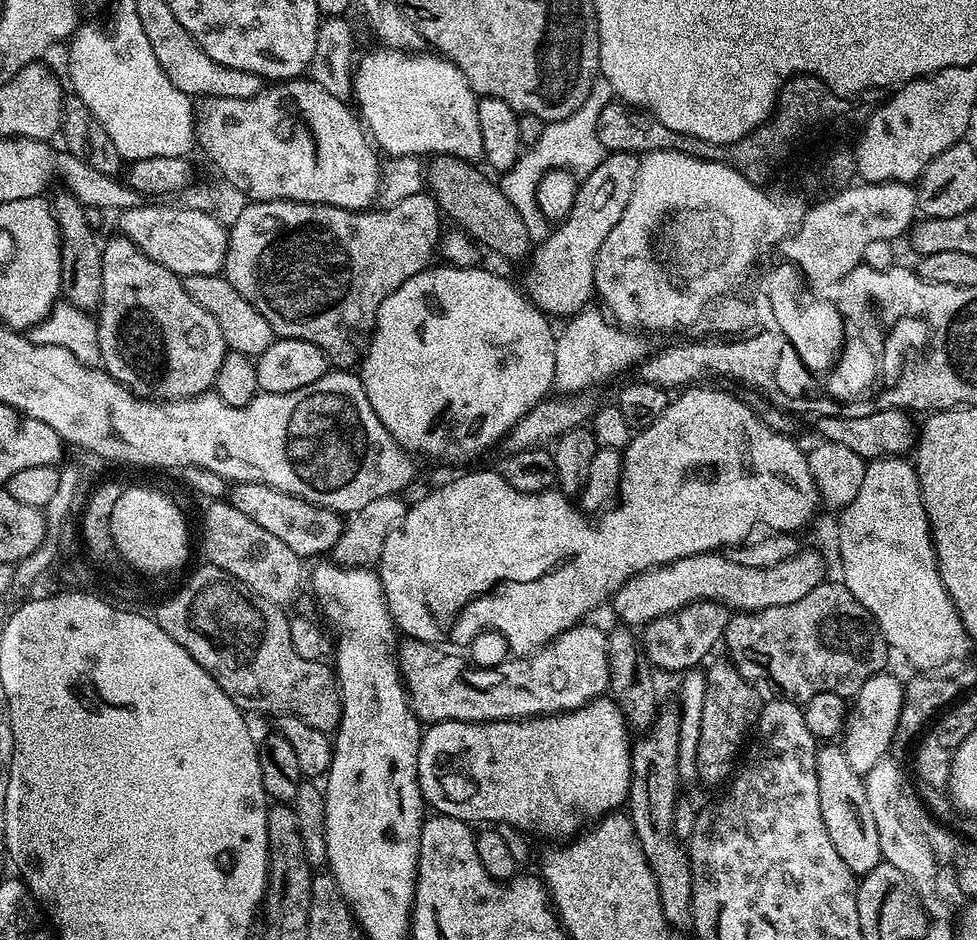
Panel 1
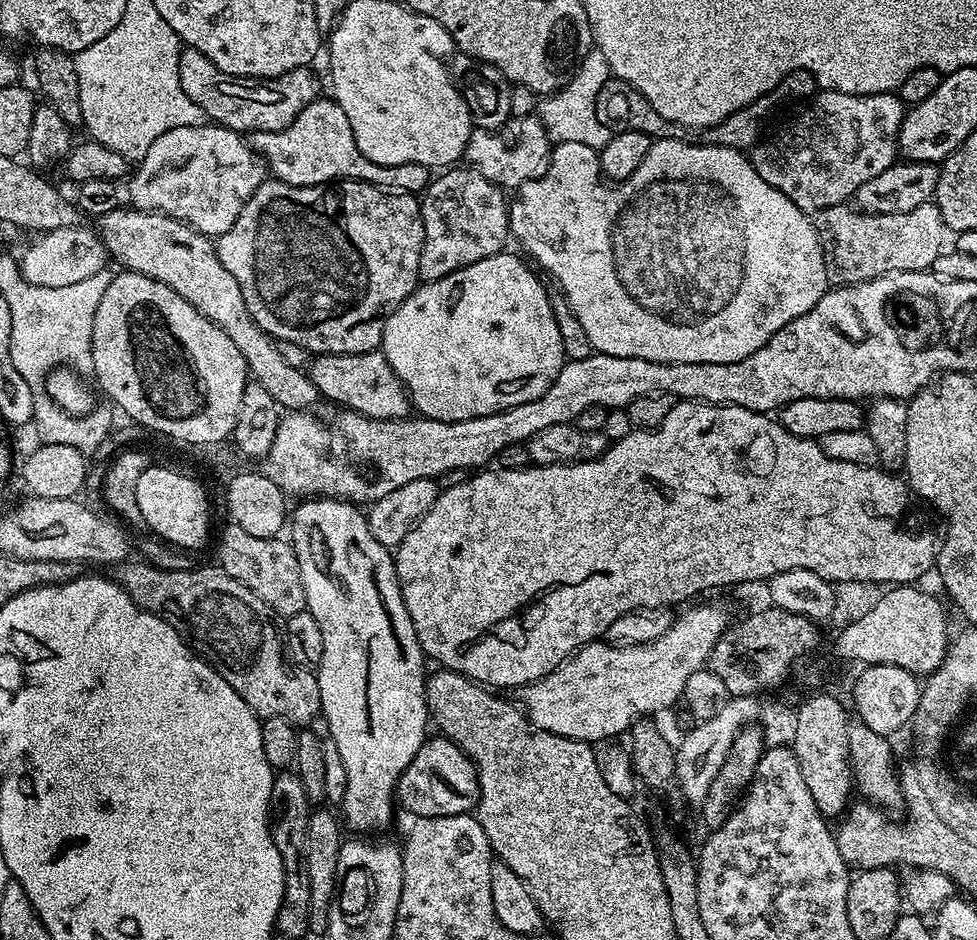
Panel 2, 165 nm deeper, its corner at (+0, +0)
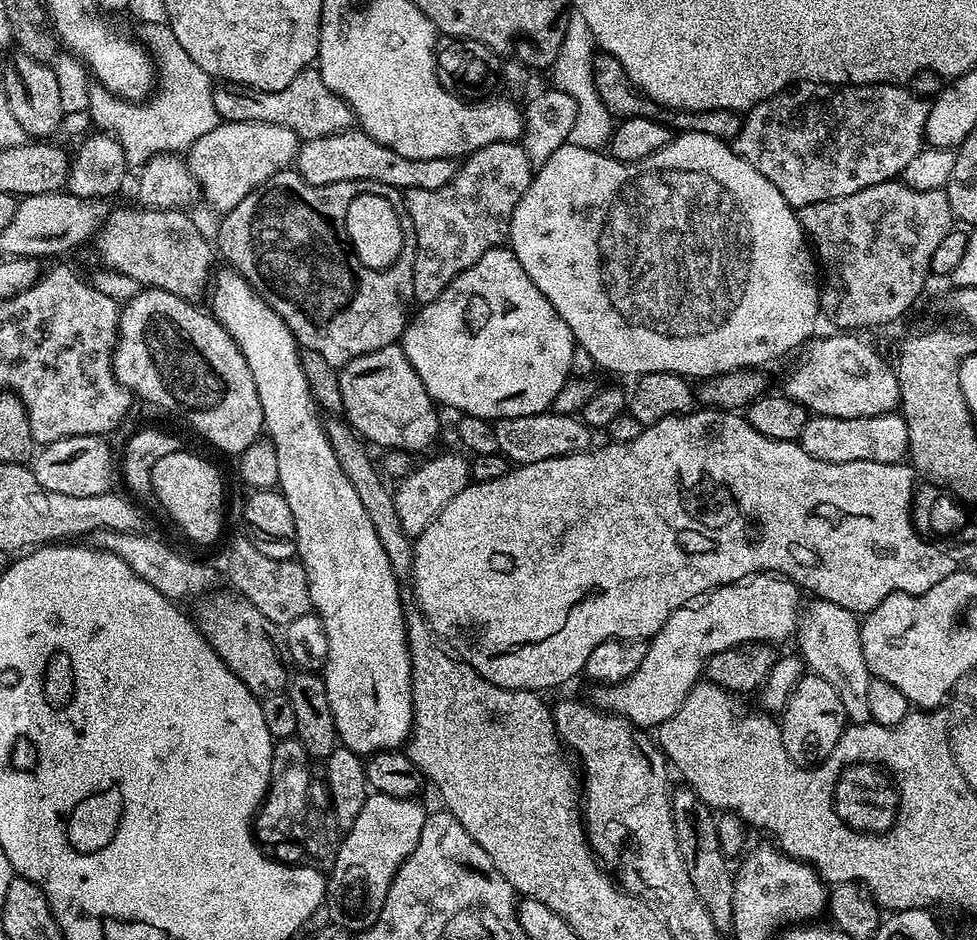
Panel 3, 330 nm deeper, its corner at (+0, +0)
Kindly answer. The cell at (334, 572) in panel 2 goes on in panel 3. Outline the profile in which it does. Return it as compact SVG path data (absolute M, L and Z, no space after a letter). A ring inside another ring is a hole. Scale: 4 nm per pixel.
M224 266L221 272L219 269L215 273L214 283L210 288L210 296L211 292L211 315L215 316L216 321L232 335L233 342L240 347L241 354L246 358L246 362L254 374L254 386L258 390L262 410L264 411L266 436L267 439L272 441L278 454L278 474L280 475L278 488L279 491L284 493L286 502L290 502L290 514L294 514L294 530L296 531L294 552L306 570L306 578L310 586L310 598L312 599L312 611L319 616L322 626L326 626L326 642L330 642L330 654L326 658L326 666L322 675L326 686L326 694L330 698L330 710L334 710L334 722L336 723L336 735L339 743L351 750L351 752L356 752L362 758L367 758L378 752L399 749L409 739L412 731L412 663L408 653L408 635L404 629L406 604L400 601L401 581L396 577L394 570L390 566L390 558L386 558L386 550L382 550L382 542L378 542L378 534L374 534L374 525L370 523L370 518L366 518L366 510L362 507L362 501L358 499L358 493L354 491L350 478L346 478L346 474L342 474L342 466L338 466L338 454L334 454L334 446L328 440L325 421L323 419L320 421L322 412L317 405L312 385L308 379L308 373L302 359L302 349L297 343L296 335L288 329L286 322L282 322L280 315L232 267Z

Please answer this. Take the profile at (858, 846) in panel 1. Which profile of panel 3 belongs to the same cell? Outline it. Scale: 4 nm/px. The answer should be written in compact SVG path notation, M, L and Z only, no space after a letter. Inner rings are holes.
M805 674L794 686L778 723L786 754L790 754L792 761L801 766L815 766L832 753L838 738L842 738L846 727L844 703L826 678Z

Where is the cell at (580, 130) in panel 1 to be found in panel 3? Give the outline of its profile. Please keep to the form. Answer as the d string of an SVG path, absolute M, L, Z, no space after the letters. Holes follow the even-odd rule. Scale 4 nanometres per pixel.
M575 14L567 17L564 25L564 37L562 46L558 50L558 58L552 63L550 75L552 75L551 87L558 91L564 91L577 107L577 117L574 120L573 129L570 130L567 143L574 146L582 146L591 152L599 152L607 149L612 143L614 131L614 117L610 110L598 98L598 90L594 86L594 66L592 58L598 51L596 39L590 34L590 26L586 26L586 18Z

